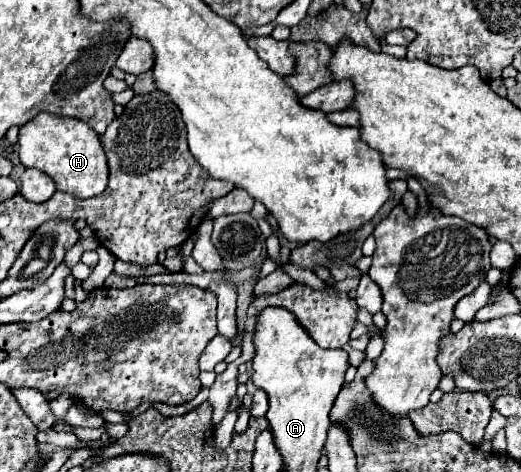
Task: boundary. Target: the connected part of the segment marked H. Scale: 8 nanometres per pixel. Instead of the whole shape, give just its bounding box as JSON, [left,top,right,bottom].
[19,113,107,199]

